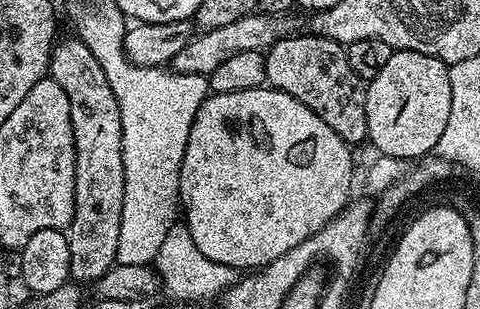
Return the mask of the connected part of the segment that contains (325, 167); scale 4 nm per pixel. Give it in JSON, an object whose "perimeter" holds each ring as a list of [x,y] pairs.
{"perimeter":[[[267,85],[259,86],[256,90],[247,90],[246,92],[226,92],[225,94],[209,93],[204,103],[198,108],[198,116],[194,116],[194,124],[190,128],[190,136],[186,144],[186,152],[182,160],[182,168],[180,169],[180,206],[182,207],[182,218],[190,230],[190,236],[194,238],[194,243],[198,246],[198,251],[205,256],[210,256],[210,260],[218,260],[218,264],[226,264],[230,268],[234,268],[237,272],[251,272],[258,270],[260,267],[270,264],[274,260],[278,260],[278,256],[286,256],[286,252],[290,252],[290,248],[298,248],[298,244],[302,244],[302,240],[310,240],[310,236],[314,236],[314,232],[318,232],[330,224],[330,220],[334,220],[334,216],[338,216],[344,207],[348,205],[352,194],[352,150],[353,147],[349,143],[342,140],[342,136],[338,136],[338,132],[334,132],[334,128],[330,128],[330,124],[326,124],[326,120],[322,120],[322,116],[318,116],[314,112],[310,112],[310,108],[306,108],[306,104],[302,104],[298,100],[294,100],[294,96],[290,96],[281,90],[274,90]]]}

